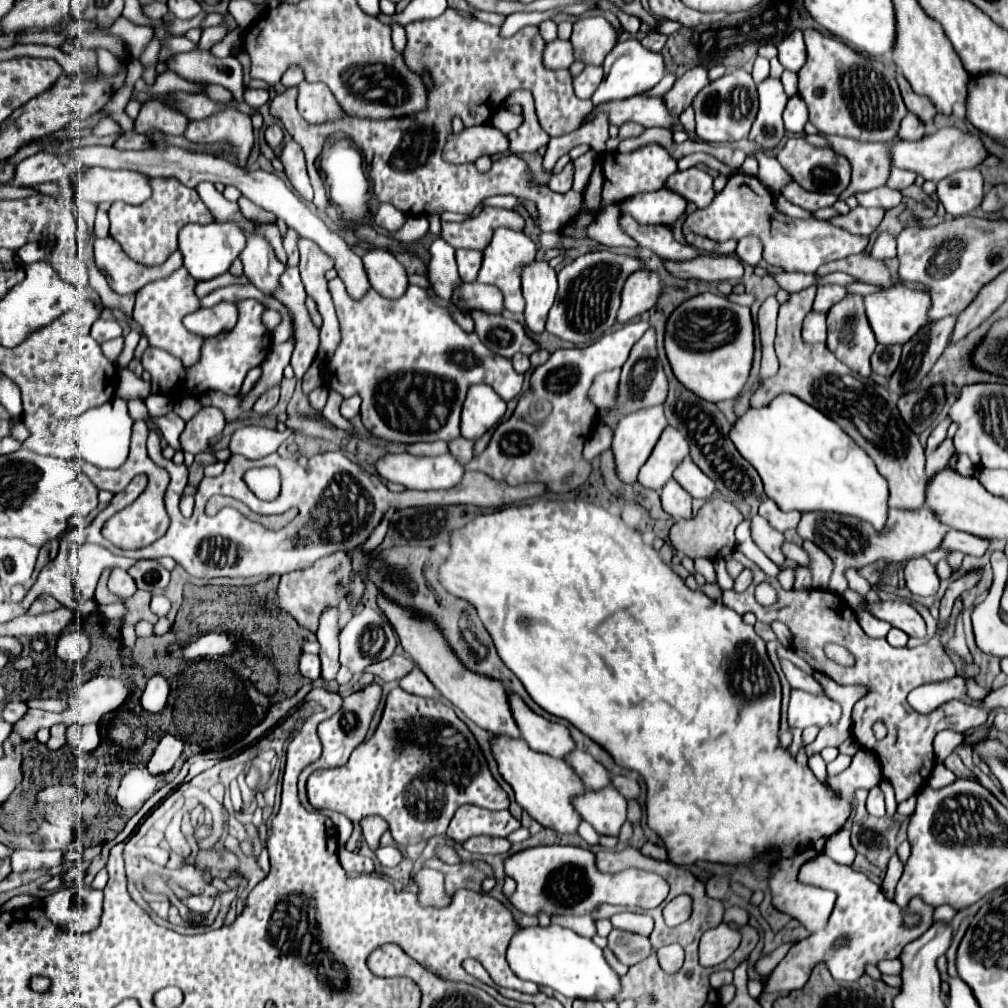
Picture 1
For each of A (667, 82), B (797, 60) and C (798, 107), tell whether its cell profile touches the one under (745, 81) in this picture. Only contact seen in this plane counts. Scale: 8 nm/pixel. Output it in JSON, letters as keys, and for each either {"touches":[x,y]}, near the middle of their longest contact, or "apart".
{"A":"apart","B":"apart","C":"apart"}

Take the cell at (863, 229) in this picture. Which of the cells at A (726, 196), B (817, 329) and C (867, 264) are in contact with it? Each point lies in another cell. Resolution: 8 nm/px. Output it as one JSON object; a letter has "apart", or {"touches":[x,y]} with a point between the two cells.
{"A":{"touches":[846,230]},"B":"apart","C":"apart"}

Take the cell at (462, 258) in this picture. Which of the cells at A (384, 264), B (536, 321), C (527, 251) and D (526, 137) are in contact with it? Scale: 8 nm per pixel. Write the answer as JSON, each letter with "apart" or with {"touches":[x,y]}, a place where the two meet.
{"A":"apart","B":"apart","C":{"touches":[480,265]},"D":"apart"}

